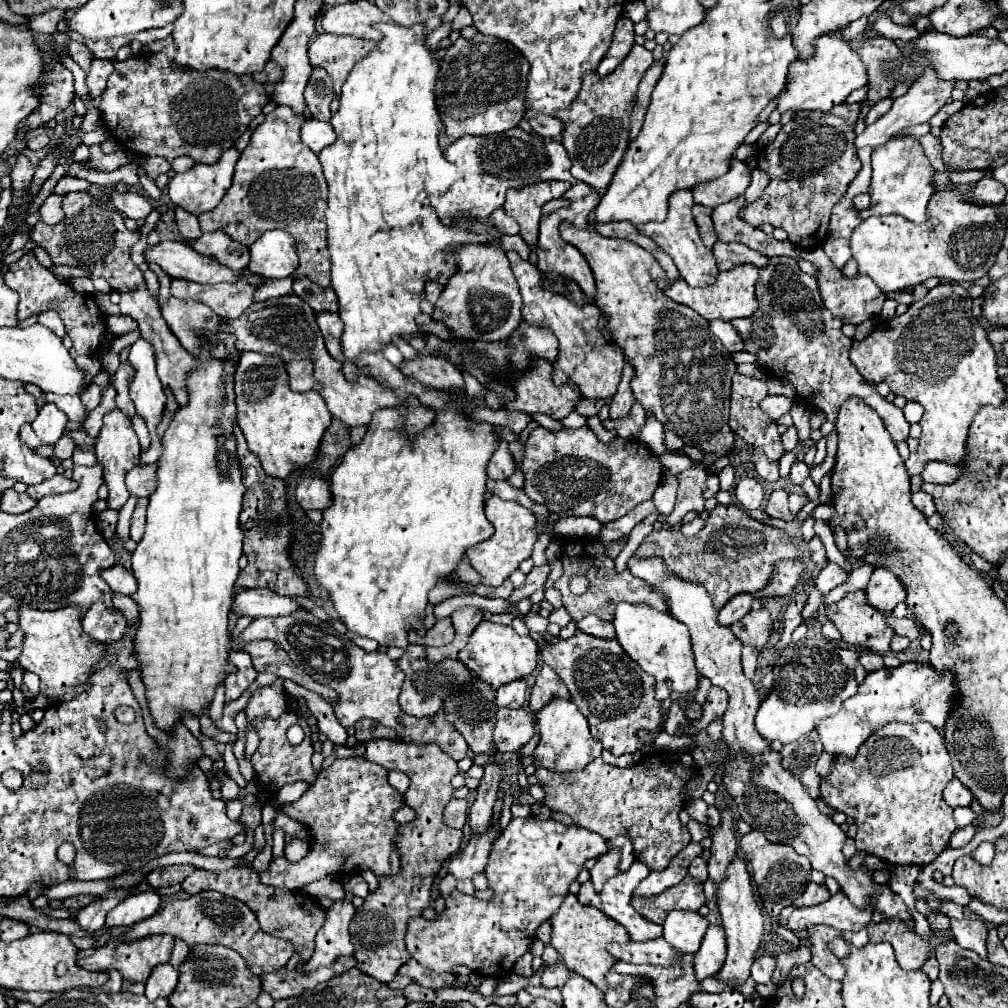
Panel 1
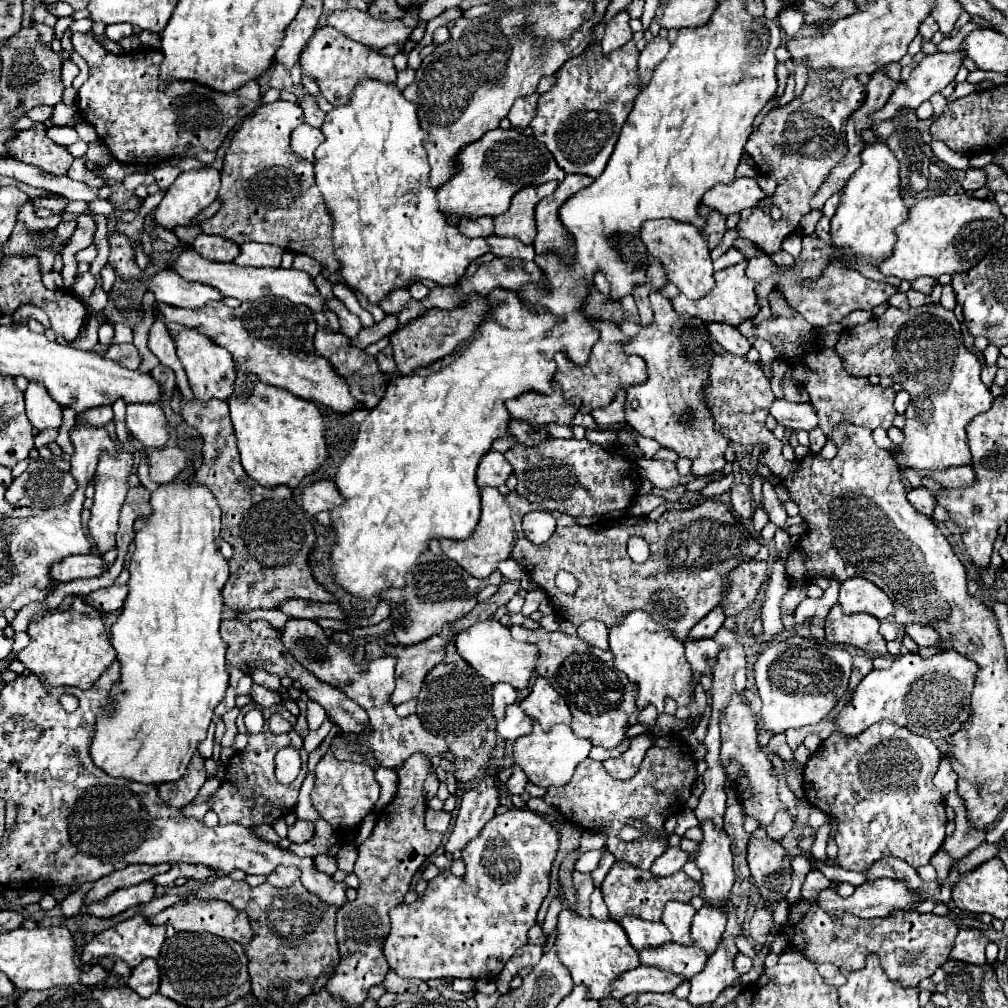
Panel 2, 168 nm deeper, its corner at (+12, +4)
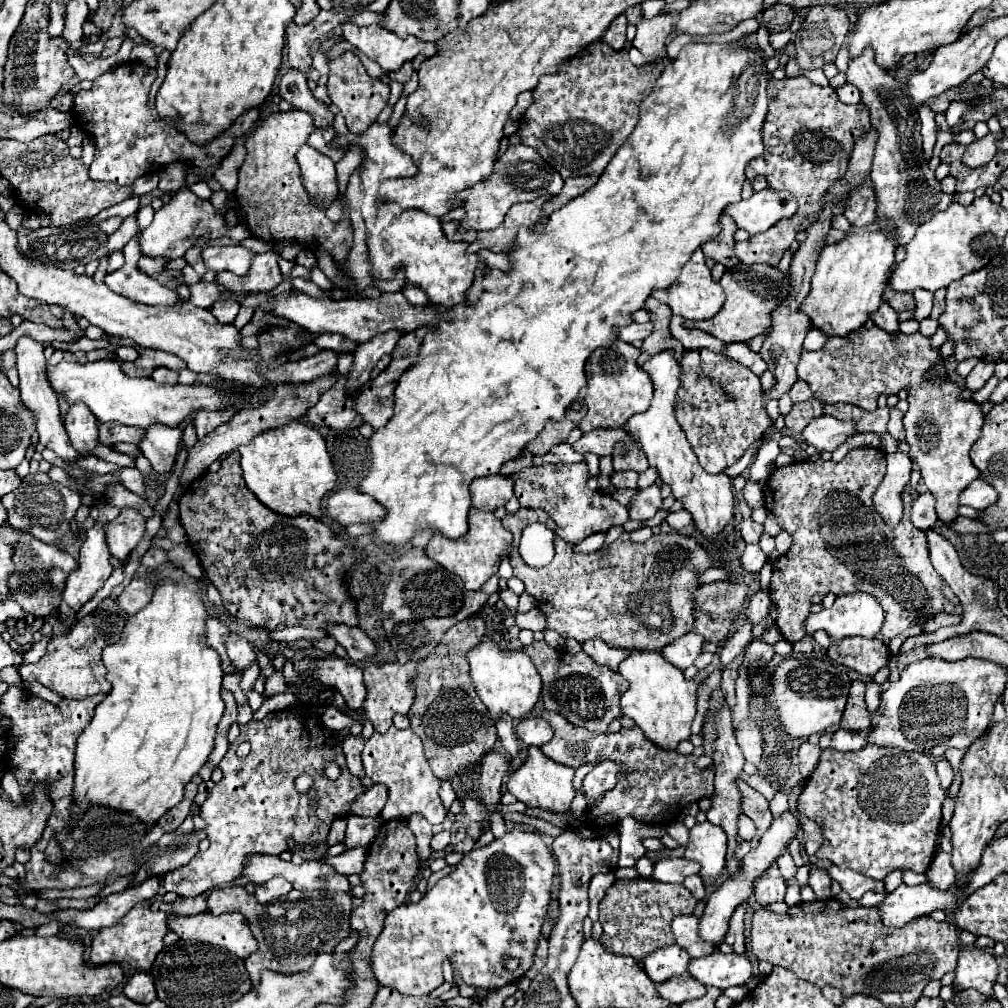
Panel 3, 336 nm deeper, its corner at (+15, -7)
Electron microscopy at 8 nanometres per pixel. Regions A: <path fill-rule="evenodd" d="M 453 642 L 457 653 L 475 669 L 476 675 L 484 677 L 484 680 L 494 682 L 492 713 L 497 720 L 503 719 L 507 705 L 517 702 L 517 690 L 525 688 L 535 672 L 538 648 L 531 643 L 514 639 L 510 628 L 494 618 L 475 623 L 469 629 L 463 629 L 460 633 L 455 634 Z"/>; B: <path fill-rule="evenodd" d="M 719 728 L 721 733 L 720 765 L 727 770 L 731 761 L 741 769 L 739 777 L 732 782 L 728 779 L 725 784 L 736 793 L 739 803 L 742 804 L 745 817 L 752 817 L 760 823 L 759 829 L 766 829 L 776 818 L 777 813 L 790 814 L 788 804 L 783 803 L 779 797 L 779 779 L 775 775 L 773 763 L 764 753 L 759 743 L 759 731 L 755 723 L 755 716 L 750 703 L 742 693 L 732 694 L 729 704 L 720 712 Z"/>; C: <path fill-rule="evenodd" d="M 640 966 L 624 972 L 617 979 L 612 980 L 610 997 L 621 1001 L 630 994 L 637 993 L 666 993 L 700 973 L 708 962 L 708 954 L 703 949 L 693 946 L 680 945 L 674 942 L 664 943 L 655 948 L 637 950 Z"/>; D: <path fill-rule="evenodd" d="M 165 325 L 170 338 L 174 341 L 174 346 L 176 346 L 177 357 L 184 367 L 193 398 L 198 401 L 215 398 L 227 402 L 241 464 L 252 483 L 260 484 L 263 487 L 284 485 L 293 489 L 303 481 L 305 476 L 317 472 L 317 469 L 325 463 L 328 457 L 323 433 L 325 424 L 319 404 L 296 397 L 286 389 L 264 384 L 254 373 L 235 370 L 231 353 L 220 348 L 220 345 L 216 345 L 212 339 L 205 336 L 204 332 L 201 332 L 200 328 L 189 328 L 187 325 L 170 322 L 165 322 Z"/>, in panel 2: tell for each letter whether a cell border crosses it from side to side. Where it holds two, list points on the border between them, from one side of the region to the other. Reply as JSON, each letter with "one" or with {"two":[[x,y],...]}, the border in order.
{"A":{"two":[[494,682],[505,680],[516,690]]},"B":"one","C":{"two":[[640,966],[654,965],[657,968],[674,972],[683,979]]},"D":{"two":[[235,370],[232,391],[227,401]]}}

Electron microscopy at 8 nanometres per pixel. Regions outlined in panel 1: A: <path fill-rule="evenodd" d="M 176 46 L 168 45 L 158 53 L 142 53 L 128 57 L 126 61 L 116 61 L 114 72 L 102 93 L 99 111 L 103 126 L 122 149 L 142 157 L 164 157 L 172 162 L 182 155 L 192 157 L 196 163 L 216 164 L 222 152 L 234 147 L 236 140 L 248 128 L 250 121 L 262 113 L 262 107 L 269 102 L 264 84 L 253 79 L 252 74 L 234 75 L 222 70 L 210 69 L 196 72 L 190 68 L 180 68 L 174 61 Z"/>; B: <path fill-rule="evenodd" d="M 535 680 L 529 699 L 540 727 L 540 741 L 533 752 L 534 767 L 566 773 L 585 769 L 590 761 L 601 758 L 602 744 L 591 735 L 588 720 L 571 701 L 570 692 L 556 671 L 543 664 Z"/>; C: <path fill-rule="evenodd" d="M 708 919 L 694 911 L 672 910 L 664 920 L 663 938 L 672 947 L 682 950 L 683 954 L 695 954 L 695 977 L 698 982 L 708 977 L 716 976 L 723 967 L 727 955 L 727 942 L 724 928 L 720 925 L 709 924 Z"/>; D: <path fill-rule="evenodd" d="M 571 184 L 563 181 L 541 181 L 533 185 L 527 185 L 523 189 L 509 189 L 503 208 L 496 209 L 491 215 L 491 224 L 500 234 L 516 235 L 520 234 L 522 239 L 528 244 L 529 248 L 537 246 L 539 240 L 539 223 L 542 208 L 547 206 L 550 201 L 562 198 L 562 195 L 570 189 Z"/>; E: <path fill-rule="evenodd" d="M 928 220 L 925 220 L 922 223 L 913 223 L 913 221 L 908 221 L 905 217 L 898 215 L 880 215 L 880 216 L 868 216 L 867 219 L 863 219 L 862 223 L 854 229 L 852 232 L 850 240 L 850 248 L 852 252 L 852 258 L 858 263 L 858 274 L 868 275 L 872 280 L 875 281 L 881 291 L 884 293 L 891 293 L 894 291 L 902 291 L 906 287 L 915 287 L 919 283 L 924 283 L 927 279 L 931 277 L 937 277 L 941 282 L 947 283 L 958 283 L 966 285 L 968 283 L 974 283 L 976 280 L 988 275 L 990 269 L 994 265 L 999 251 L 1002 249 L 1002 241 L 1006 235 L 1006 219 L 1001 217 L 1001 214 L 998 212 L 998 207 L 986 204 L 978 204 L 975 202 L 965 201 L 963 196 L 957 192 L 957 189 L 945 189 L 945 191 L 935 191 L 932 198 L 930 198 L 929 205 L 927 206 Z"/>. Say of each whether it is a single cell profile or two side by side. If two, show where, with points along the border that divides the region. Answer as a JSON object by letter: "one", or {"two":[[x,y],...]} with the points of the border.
{"A":"one","B":{"two":[[570,700],[557,697],[535,712]]},"C":{"two":[[709,924],[701,938],[696,954]]},"D":{"two":[[503,208],[518,226],[519,233]]},"E":"one"}

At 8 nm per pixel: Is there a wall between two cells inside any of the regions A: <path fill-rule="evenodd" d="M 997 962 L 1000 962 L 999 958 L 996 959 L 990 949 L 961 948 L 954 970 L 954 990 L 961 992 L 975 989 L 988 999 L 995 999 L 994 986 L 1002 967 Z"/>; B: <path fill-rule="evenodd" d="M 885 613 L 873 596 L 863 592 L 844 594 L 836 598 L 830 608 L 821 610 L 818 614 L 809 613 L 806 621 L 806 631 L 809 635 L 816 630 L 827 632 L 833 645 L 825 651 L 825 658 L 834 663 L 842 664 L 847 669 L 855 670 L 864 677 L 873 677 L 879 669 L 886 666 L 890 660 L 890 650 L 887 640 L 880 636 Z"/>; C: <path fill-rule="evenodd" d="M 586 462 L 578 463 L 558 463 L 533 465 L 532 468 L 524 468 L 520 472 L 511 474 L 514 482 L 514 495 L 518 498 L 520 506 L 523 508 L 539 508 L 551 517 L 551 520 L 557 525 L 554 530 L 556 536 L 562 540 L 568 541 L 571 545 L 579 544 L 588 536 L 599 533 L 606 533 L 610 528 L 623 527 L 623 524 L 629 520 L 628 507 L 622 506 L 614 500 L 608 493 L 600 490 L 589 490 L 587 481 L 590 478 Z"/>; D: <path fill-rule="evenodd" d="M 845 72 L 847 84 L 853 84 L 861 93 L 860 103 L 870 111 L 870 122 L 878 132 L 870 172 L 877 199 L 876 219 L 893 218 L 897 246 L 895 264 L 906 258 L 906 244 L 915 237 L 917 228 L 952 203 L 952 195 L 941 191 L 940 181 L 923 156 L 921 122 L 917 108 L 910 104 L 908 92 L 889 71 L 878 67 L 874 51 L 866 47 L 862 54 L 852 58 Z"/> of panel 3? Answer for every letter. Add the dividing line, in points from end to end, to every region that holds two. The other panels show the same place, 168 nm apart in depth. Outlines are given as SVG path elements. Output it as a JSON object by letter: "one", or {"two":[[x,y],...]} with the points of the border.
{"A":"one","B":{"two":[[879,636],[869,638],[852,635],[833,643]]},"C":"one","D":"one"}

